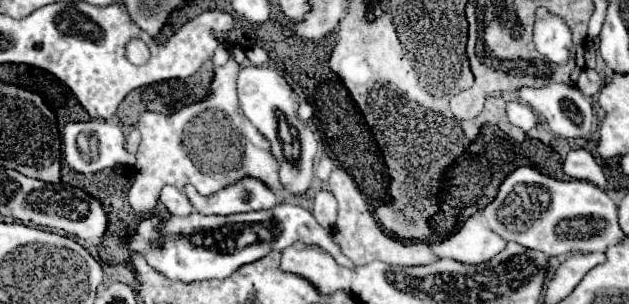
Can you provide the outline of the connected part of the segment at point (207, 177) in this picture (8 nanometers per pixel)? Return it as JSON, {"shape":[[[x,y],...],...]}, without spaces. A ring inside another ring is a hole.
{"shape":[[[230,53],[230,59],[226,65],[214,69],[212,83],[208,87],[208,95],[192,105],[186,105],[170,115],[154,113],[154,111],[144,111],[140,113],[138,121],[138,131],[142,133],[142,141],[136,153],[136,179],[130,187],[128,201],[132,209],[140,215],[148,215],[154,211],[160,191],[164,185],[172,185],[180,191],[184,191],[184,185],[194,185],[196,191],[204,197],[236,183],[242,181],[244,177],[252,177],[258,181],[264,181],[268,189],[274,193],[284,191],[284,185],[280,185],[280,165],[276,165],[276,157],[272,157],[272,151],[268,149],[268,141],[264,141],[264,135],[244,117],[238,97],[236,97],[236,77],[240,73],[240,63],[236,63],[234,53]]]}

